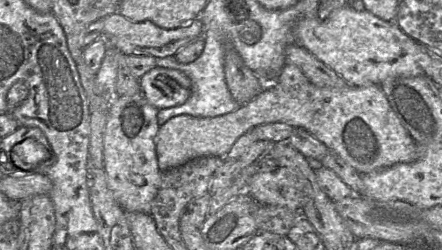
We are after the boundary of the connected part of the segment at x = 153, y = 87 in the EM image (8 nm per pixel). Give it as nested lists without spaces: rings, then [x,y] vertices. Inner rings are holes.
[[[155,67],[139,79],[142,94],[157,108],[184,104],[192,92],[190,78],[179,70]]]

